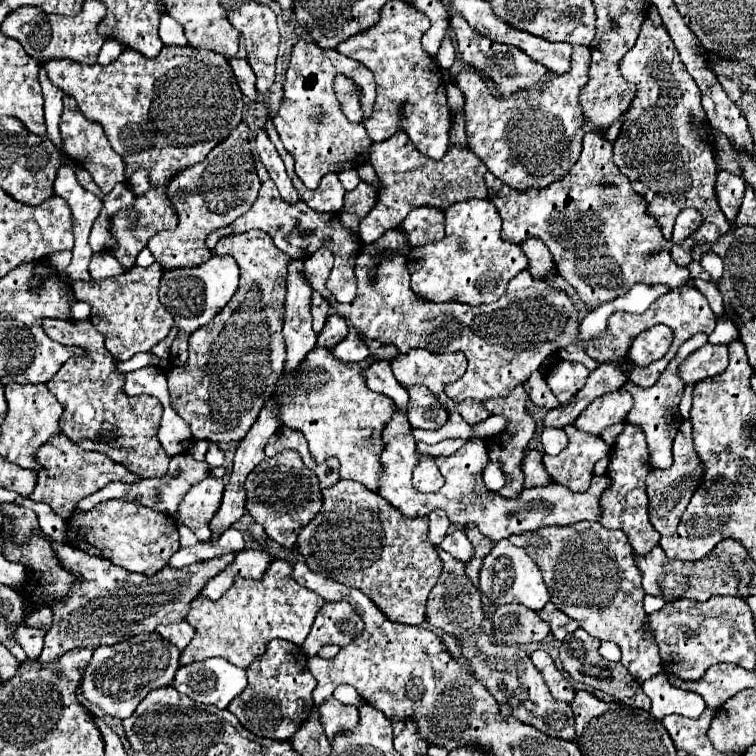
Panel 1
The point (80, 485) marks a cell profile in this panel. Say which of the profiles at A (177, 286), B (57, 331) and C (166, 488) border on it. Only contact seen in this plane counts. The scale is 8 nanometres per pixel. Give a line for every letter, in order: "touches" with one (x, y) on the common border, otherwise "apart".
A: apart
B: touches (101, 453)
C: touches (106, 485)

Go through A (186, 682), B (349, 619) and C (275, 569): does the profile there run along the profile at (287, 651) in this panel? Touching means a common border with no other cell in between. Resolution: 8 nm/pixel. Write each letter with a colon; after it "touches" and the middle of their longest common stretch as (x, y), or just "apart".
A: touches (242, 690)
B: touches (304, 651)
C: touches (268, 643)

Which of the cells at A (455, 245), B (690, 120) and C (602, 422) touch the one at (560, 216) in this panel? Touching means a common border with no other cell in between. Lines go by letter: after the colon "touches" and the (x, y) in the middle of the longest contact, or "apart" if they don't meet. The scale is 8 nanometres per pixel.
A: touches (501, 223)
B: touches (639, 194)
C: apart

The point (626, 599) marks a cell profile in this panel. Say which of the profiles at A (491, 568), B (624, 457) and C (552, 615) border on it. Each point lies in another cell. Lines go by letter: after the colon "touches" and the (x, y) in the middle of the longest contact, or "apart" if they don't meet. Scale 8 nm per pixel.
A: touches (536, 565)
B: touches (623, 532)
C: touches (565, 613)

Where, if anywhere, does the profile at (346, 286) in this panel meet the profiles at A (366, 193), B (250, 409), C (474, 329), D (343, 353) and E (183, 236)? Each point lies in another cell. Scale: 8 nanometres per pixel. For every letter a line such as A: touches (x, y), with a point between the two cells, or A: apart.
A: touches (345, 225)
B: touches (257, 229)
C: touches (330, 272)
D: apart
E: touches (250, 206)

